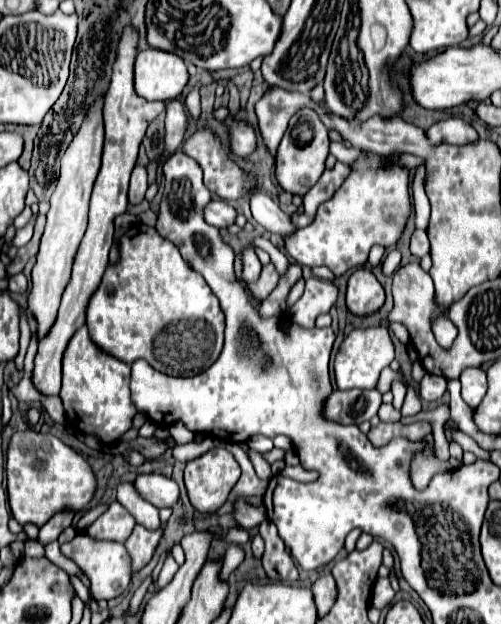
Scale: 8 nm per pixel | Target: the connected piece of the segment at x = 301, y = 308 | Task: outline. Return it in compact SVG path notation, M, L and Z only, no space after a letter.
M318 277L306 279L304 295L296 301L294 307L288 309L288 317L302 327L314 327L314 321L320 313L328 313L332 303L336 303L338 289L332 281L324 281Z

